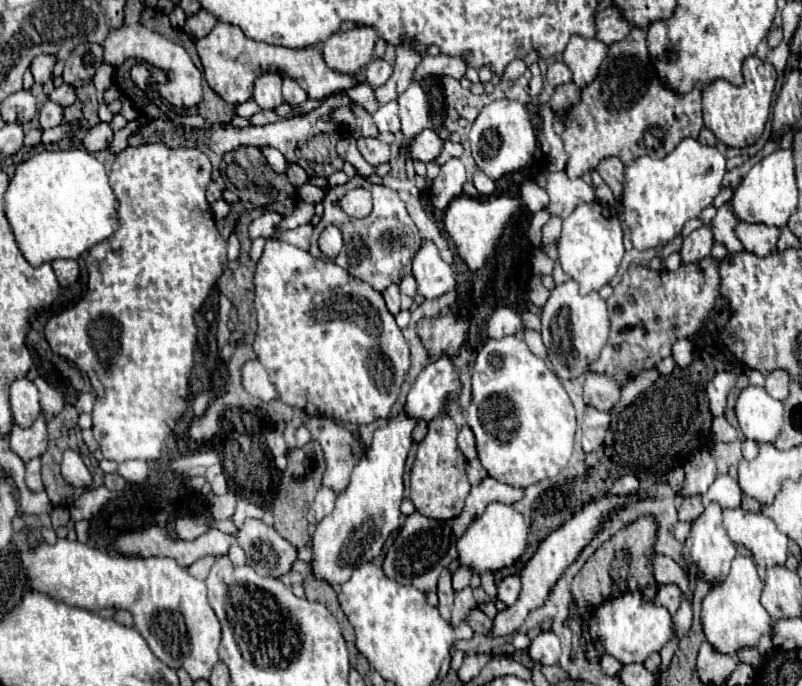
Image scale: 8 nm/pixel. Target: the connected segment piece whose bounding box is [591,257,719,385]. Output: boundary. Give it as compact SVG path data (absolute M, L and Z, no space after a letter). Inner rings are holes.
M711 257L681 265L677 271L651 271L649 267L631 265L607 299L611 333L601 357L591 365L591 371L607 373L625 385L641 371L653 369L657 361L671 355L675 341L691 337L701 327L719 297L717 293L719 267Z

